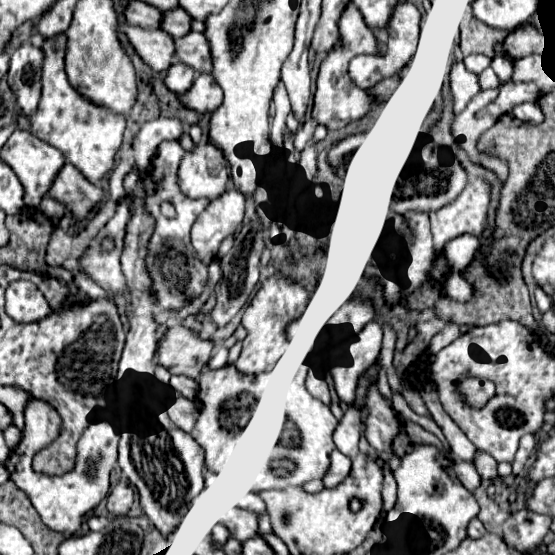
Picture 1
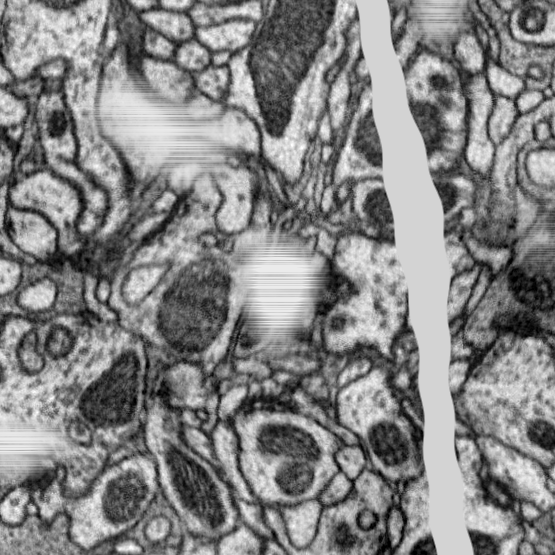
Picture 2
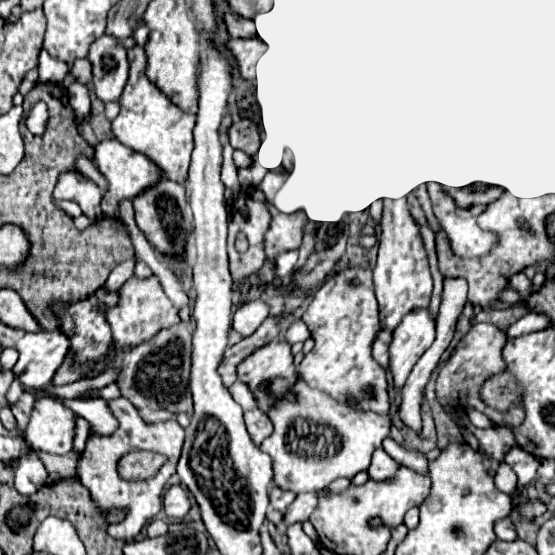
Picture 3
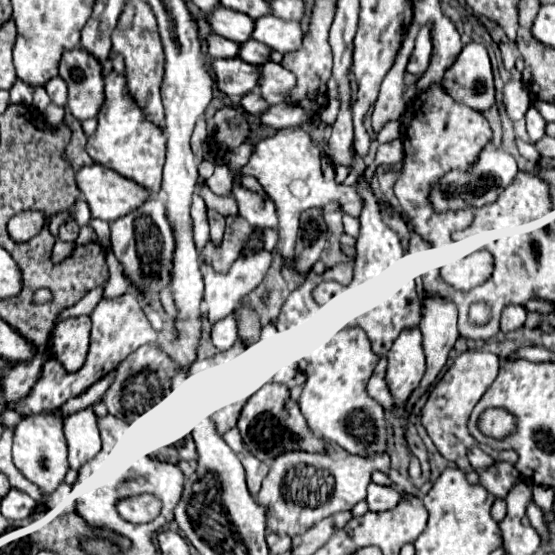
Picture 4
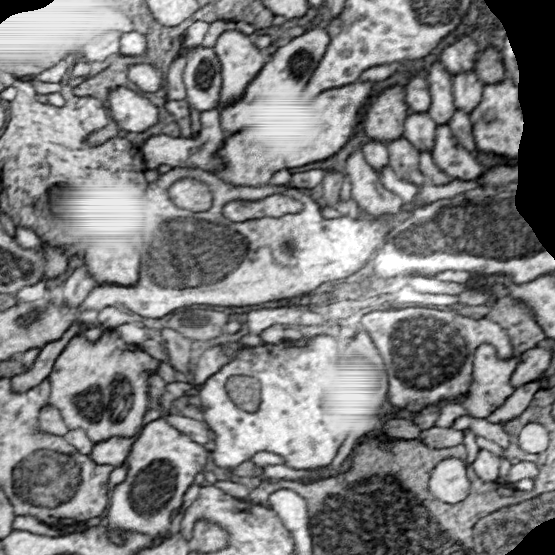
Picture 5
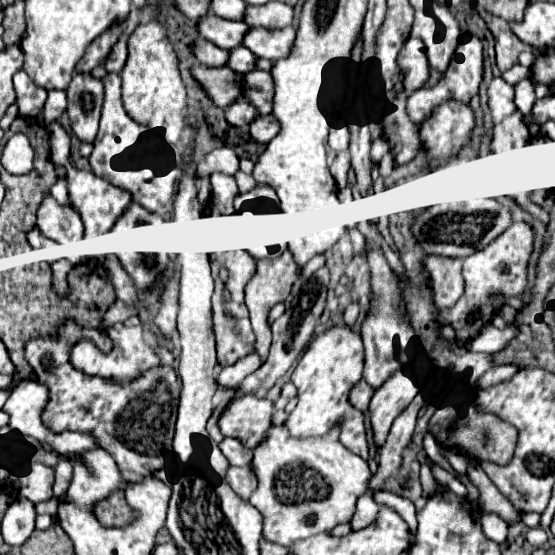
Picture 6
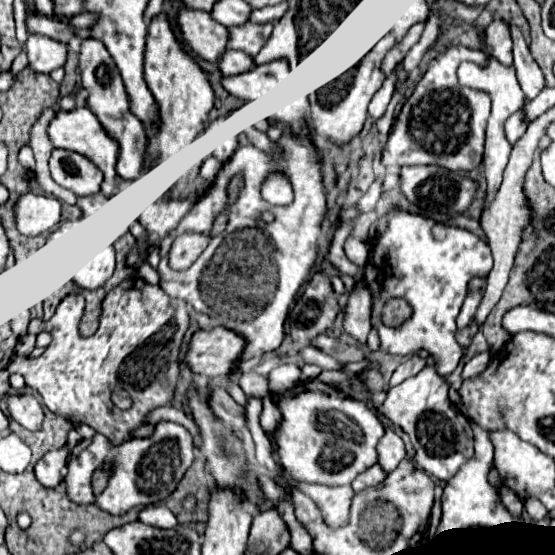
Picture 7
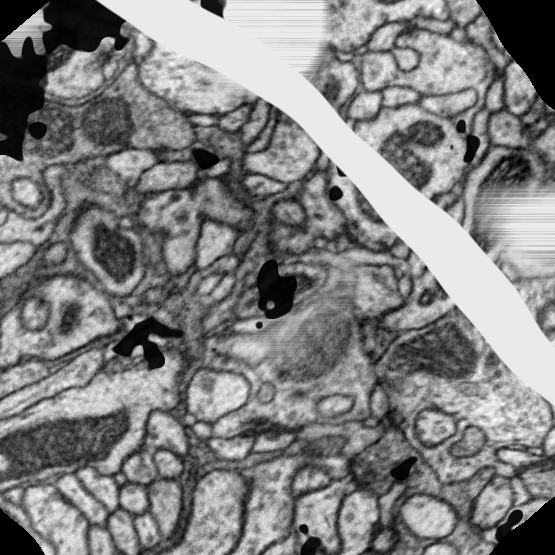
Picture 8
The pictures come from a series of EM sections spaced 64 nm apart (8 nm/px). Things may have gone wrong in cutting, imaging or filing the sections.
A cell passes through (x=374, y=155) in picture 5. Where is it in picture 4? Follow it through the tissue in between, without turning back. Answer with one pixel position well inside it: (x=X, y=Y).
(x=253, y=103)

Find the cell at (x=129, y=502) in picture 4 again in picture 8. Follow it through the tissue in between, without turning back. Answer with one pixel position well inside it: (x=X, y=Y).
(x=445, y=366)

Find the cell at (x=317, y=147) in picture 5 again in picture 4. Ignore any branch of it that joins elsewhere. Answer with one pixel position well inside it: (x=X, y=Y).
(x=136, y=39)

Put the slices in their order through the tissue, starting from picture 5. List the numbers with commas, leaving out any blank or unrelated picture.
5, 7, 2, 8, 1, 6, 3, 4

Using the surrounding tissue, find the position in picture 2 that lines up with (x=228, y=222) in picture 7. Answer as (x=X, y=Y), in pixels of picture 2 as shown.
(x=183, y=253)

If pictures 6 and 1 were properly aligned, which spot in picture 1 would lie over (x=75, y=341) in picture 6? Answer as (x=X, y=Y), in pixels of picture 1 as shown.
(x=14, y=287)

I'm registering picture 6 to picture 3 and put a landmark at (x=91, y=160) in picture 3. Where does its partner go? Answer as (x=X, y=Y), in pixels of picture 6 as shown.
(x=72, y=194)

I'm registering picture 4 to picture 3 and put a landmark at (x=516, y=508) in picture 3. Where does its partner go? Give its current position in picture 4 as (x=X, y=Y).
(x=512, y=541)

